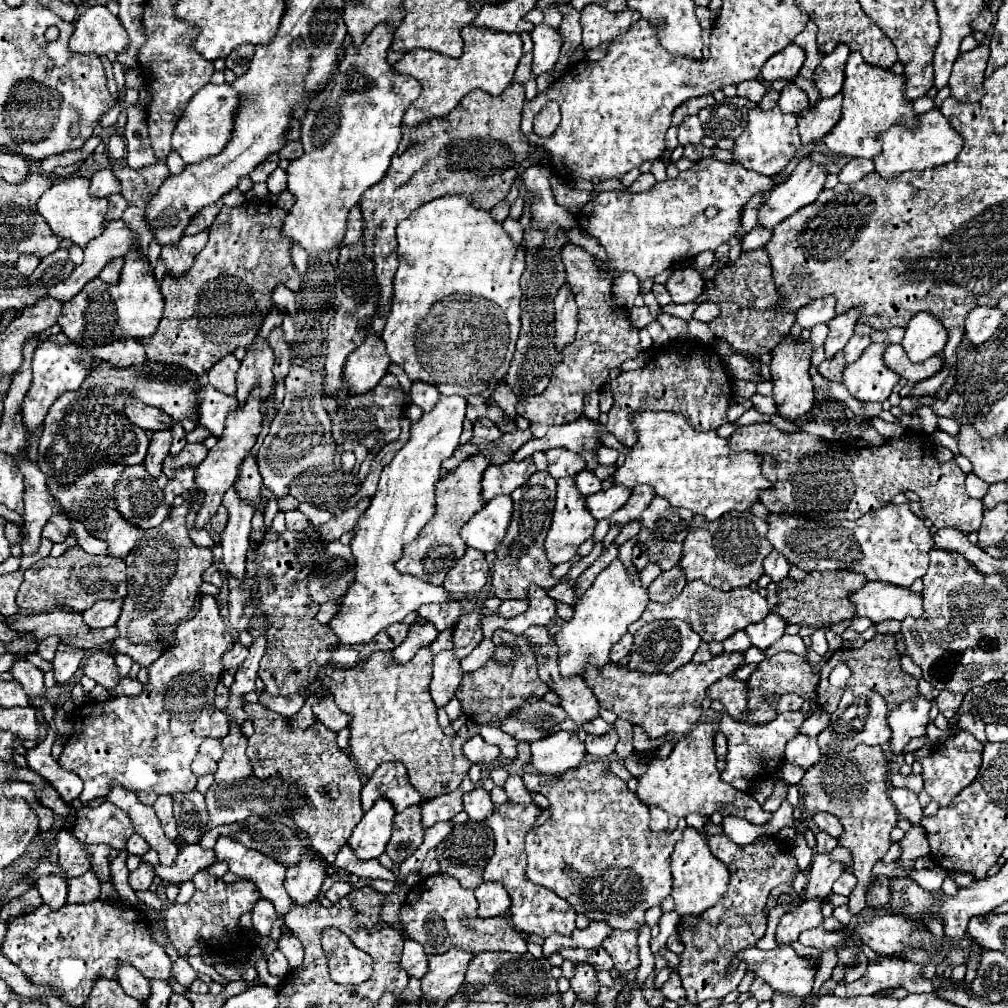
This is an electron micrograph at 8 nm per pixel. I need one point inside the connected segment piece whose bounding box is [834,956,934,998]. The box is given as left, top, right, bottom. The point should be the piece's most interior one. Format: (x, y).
(886, 971)

